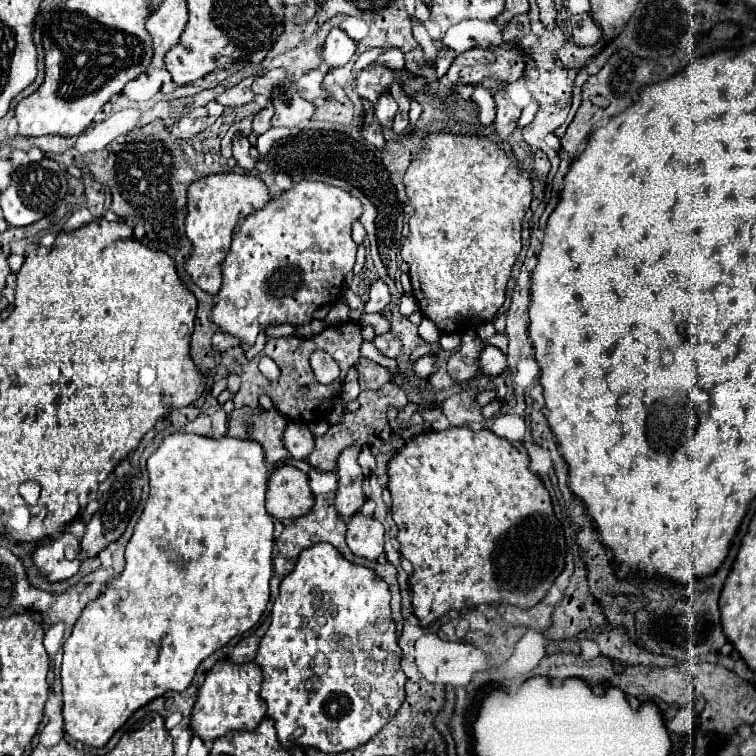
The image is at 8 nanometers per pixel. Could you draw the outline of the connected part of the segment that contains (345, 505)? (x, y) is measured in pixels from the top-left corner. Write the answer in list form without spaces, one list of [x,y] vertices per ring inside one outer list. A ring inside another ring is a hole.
[[[344,449],[338,459],[338,491],[334,499],[336,513],[342,519],[350,519],[360,511],[366,497],[362,493],[362,469],[356,463],[360,449]]]

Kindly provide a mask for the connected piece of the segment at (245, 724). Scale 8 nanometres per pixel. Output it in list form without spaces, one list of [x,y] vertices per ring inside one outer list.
[[[218,661],[212,671],[208,671],[202,687],[198,689],[198,699],[192,709],[190,729],[194,735],[206,741],[216,741],[228,731],[252,731],[256,723],[266,717],[264,701],[260,699],[262,671],[254,663],[234,665],[230,661]]]

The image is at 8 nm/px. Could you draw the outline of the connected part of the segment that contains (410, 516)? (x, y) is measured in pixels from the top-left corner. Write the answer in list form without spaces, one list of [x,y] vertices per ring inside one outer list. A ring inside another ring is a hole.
[[[466,425],[462,427],[450,427],[446,431],[428,431],[408,440],[402,451],[398,451],[390,463],[388,463],[388,491],[392,495],[392,519],[398,527],[398,543],[400,543],[400,555],[408,559],[414,565],[414,573],[410,575],[410,589],[412,589],[412,607],[414,615],[418,617],[420,625],[426,627],[434,621],[438,621],[442,615],[448,611],[456,609],[460,611],[462,607],[474,607],[480,603],[508,603],[508,605],[518,605],[518,607],[534,607],[546,593],[548,587],[552,587],[556,575],[564,569],[564,555],[566,555],[566,543],[564,543],[564,529],[560,521],[554,517],[552,501],[542,485],[542,481],[528,469],[528,453],[524,443],[512,443],[508,439],[502,439],[494,435],[488,429],[474,431]]]

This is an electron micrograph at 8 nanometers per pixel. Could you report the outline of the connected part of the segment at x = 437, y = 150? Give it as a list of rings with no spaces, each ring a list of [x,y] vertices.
[[[442,129],[442,131],[430,131],[430,133],[424,135],[416,157],[412,159],[412,163],[410,163],[410,167],[404,175],[404,183],[406,183],[408,199],[414,205],[414,215],[408,221],[410,231],[408,231],[408,237],[404,239],[404,245],[402,245],[402,259],[410,265],[408,275],[410,275],[410,281],[412,281],[412,295],[418,301],[420,313],[424,317],[428,317],[430,321],[434,321],[436,327],[442,333],[468,333],[468,331],[476,329],[478,325],[482,325],[486,321],[492,321],[496,317],[498,309],[504,303],[506,283],[510,279],[510,269],[512,269],[512,265],[514,265],[514,261],[520,253],[520,247],[522,247],[520,245],[520,229],[522,229],[520,223],[522,223],[522,217],[528,211],[530,201],[532,201],[532,173],[520,169],[520,165],[516,165],[506,155],[504,147],[498,141],[488,139],[486,135],[458,135],[458,133]]]

